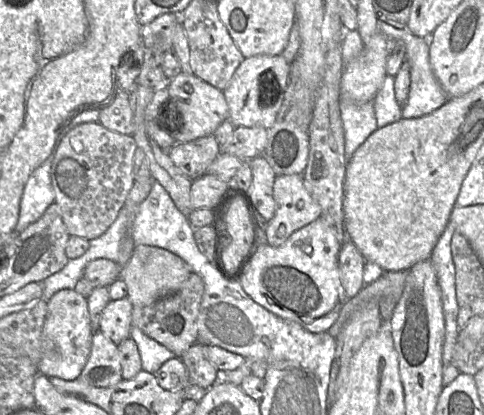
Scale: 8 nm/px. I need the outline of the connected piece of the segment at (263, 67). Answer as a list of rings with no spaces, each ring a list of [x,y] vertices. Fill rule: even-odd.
[[[258,54],[243,58],[243,61],[233,73],[229,83],[225,89],[223,89],[223,94],[229,109],[228,118],[233,125],[246,127],[262,126],[268,129],[274,124],[284,100],[285,89],[283,91],[278,91],[278,93],[280,93],[280,98],[278,98],[275,103],[270,103],[273,99],[263,99],[261,95],[262,74],[264,72],[273,72],[275,76],[284,76],[284,81],[287,86],[290,75],[290,66],[290,63],[287,62],[281,54]]]

